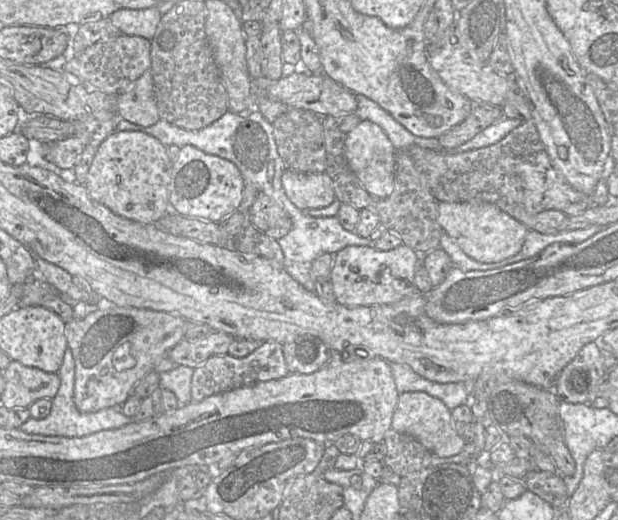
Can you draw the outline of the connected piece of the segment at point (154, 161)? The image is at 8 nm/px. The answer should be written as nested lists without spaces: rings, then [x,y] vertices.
[[[115,131],[99,144],[89,168],[85,188],[89,196],[113,213],[143,224],[157,224],[170,210],[172,161],[166,146],[140,131]]]

